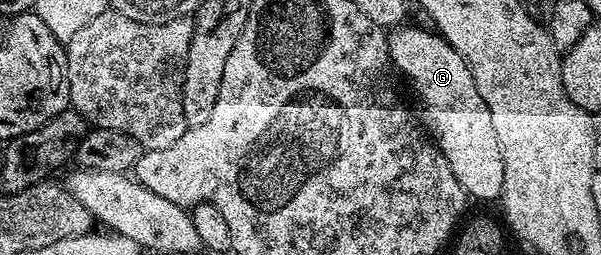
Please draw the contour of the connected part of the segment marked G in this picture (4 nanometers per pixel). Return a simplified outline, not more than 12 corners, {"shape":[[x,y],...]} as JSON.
{"shape":[[395,28],[390,64],[471,198],[504,159],[468,63],[433,28]]}

